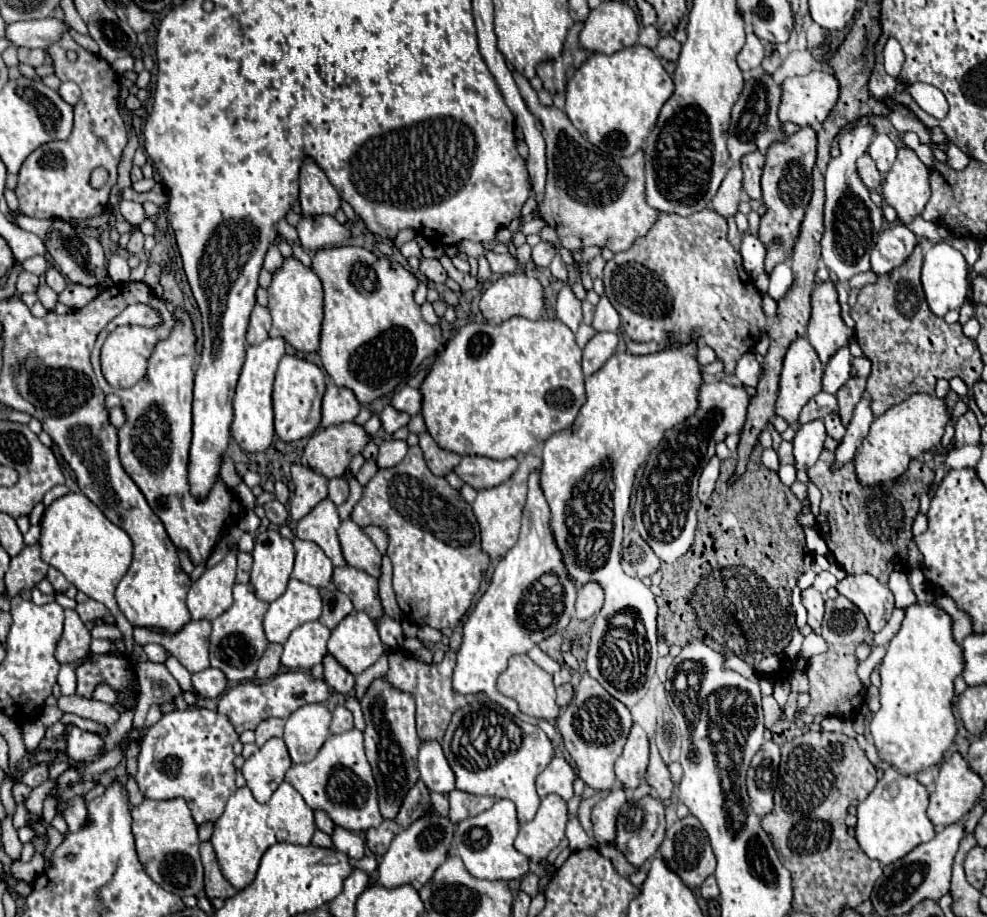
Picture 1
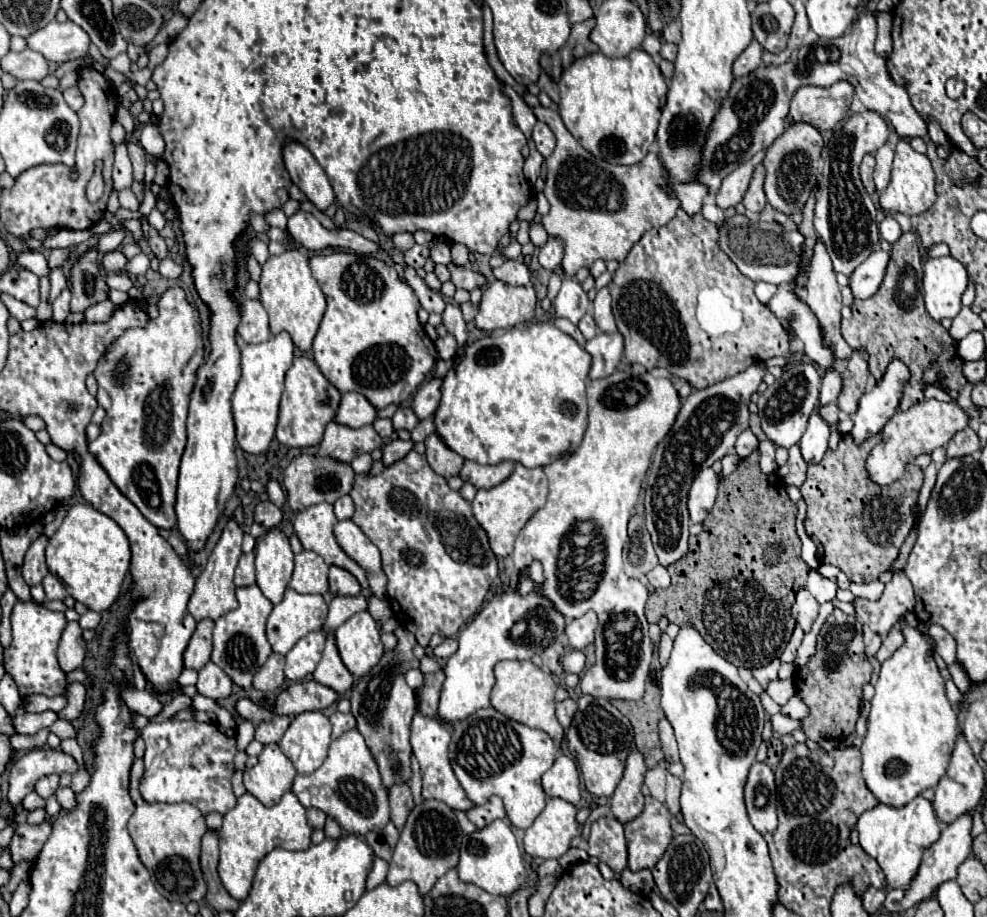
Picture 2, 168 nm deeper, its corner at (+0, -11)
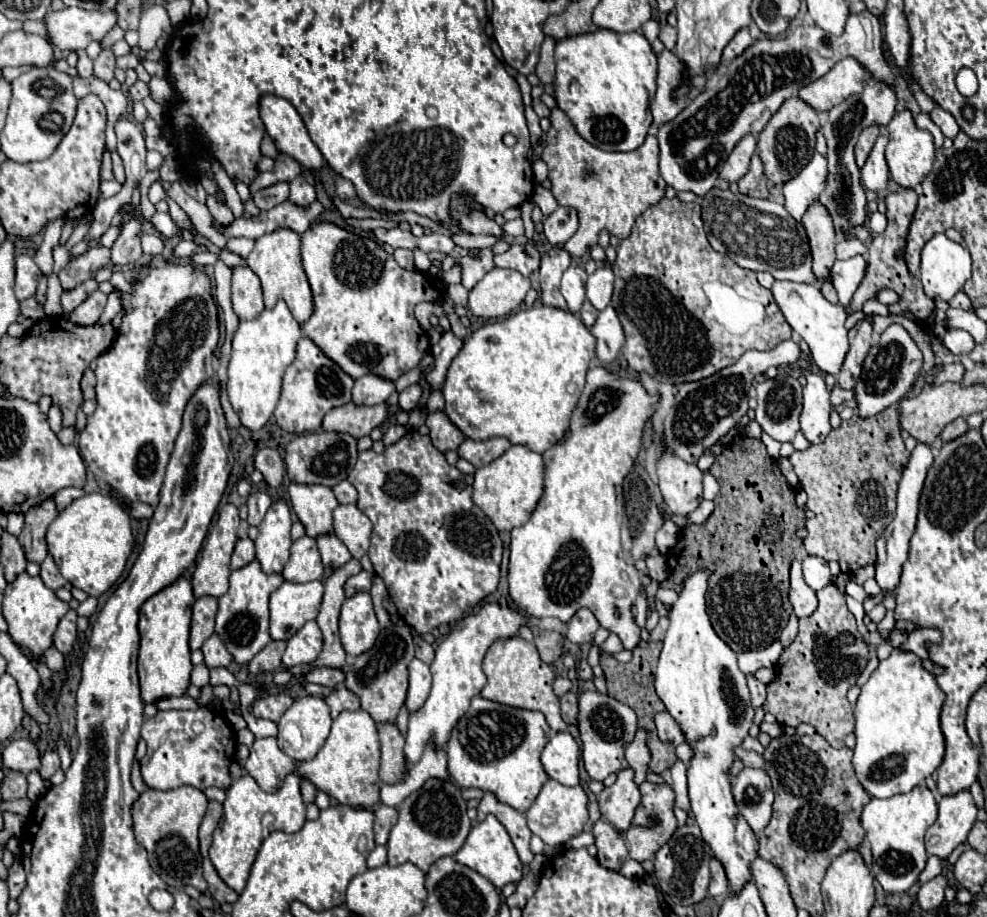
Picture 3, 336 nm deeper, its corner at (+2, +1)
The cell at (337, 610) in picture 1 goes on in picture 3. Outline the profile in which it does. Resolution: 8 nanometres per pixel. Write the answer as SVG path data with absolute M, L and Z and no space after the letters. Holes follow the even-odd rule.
M361 571L359 575L353 575L345 581L343 589L345 589L345 597L353 597L355 593L361 593L361 591L369 591L371 589L371 579L373 575L367 573L367 571Z

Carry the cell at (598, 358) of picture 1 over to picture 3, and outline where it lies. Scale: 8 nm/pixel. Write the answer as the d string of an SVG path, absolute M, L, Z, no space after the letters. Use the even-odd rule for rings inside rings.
M607 307L605 311L599 313L595 325L591 327L591 333L597 339L597 359L603 365L611 365L617 359L617 355L625 343L623 327L621 327L613 307Z

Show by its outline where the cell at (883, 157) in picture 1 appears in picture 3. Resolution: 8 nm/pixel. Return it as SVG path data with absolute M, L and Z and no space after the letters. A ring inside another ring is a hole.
M885 131L879 135L867 163L861 169L861 183L871 189L871 191L881 191L885 189L887 181L889 181L889 167L885 161L885 147L887 147L889 137L885 135Z

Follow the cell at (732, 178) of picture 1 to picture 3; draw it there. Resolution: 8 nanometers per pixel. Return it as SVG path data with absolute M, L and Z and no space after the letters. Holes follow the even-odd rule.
M747 135L745 139L741 139L741 143L733 149L733 153L725 161L723 169L719 171L719 177L725 179L727 183L739 181L749 171L749 161L751 161L751 155L755 153L755 149L757 149L757 139L753 135Z

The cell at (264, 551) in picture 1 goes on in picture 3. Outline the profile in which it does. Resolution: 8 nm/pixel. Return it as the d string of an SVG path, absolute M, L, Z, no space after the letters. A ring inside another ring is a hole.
M277 501L267 511L259 525L259 537L255 539L255 555L265 573L281 573L291 547L291 513L283 501Z

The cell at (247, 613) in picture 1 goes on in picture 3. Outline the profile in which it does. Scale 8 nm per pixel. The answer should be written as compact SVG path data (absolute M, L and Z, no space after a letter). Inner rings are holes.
M257 561L237 569L229 577L229 591L219 599L219 611L215 619L215 633L225 643L227 651L233 655L233 661L237 665L249 663L267 643L271 643L269 637L269 609L267 601L269 595L283 583L281 575L267 575L261 571L261 565Z

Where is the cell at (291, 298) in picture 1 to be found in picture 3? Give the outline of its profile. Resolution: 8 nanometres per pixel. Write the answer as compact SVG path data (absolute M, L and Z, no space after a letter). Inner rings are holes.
M277 229L269 235L259 237L255 241L255 249L247 257L247 265L261 279L267 309L273 309L275 303L279 299L283 299L299 325L303 325L313 315L313 311L315 311L313 291L309 287L309 279L305 275L305 269L301 263L301 237L295 231Z

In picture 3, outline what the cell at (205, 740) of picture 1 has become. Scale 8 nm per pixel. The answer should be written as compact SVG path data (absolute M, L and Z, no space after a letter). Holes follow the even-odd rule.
M205 707L195 709L195 711L157 711L155 717L145 719L141 727L141 737L147 741L147 755L141 759L141 775L147 787L169 791L181 785L193 785L205 791L207 787L227 789L231 785L229 763L233 761L233 751L235 751L235 741L233 741L235 731L225 723L221 713L209 711Z

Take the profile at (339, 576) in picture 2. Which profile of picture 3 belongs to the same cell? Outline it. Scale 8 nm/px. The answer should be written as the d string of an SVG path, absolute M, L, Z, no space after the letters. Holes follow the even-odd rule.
M321 535L317 539L317 545L319 545L319 553L321 553L321 559L323 559L323 565L333 569L333 571L351 561L349 549L335 535Z

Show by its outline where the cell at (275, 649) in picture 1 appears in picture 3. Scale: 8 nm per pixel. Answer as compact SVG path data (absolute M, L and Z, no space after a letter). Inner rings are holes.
M271 641L249 661L249 673L275 673L281 667L281 657L285 653L285 641Z

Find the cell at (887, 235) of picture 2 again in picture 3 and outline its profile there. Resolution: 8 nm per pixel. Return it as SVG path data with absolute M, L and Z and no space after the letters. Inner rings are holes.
M875 211L875 213L871 215L871 219L869 219L869 227L871 227L873 233L881 233L881 231L885 231L885 227L887 227L887 217L885 217L885 213Z

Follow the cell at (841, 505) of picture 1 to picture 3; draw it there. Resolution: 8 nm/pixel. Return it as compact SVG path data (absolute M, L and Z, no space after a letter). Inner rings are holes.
M897 405L887 407L873 419L853 415L841 427L831 429L823 443L795 451L789 461L809 497L811 517L805 519L809 535L803 539L807 553L825 561L835 559L847 575L875 563L875 539L895 519L897 485L909 457L911 453L903 445L897 423Z

